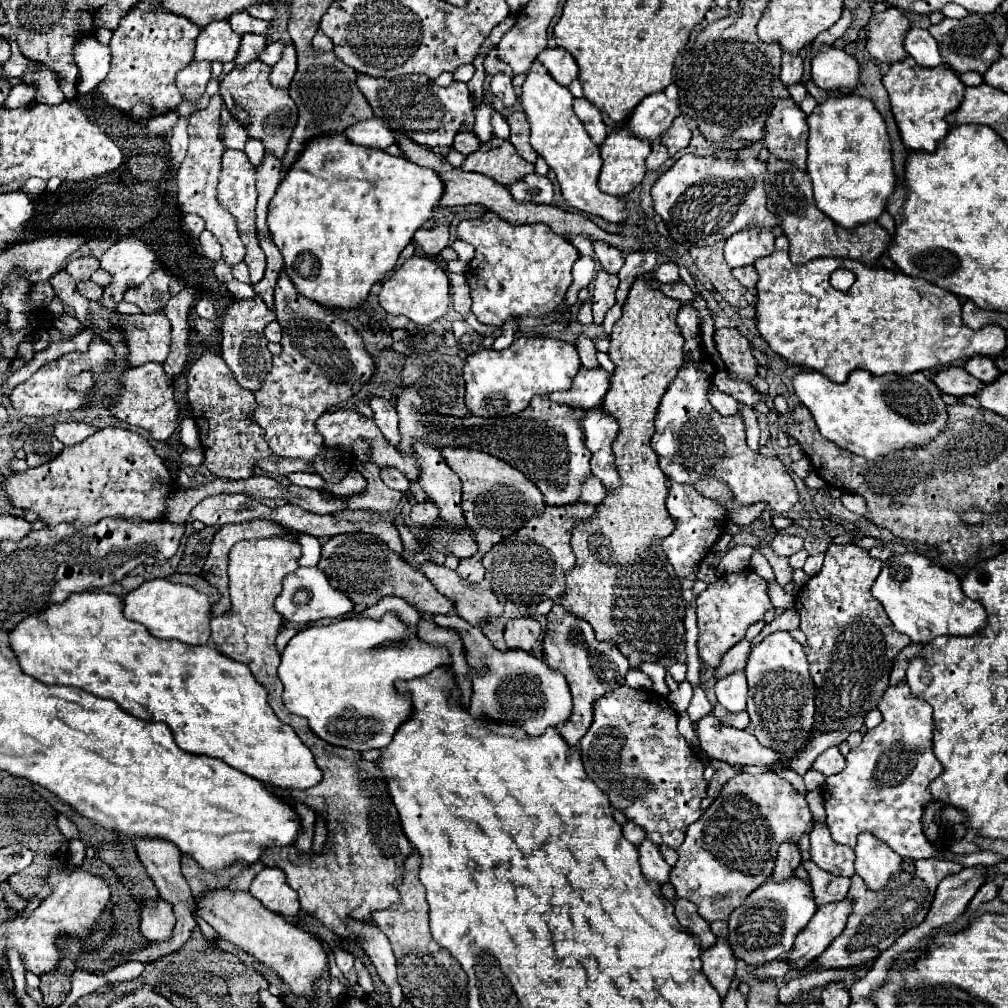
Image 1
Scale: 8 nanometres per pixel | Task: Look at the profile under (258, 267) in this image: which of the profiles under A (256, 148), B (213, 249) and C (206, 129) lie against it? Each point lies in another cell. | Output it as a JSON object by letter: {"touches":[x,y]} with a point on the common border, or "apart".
{"A":{"touches":[249,159]},"B":"apart","C":{"touches":[226,209]}}

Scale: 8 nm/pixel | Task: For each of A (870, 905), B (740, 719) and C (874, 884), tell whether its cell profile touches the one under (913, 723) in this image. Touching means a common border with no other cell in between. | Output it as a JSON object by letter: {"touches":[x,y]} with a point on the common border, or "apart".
{"A":{"touches":[923,858]},"B":"apart","C":{"touches":[881,841]}}

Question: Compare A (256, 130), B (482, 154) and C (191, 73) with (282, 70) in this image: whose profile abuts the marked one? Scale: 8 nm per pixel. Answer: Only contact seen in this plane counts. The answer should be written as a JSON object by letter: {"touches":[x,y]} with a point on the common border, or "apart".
{"A":{"touches":[272,83]},"B":"apart","C":"apart"}

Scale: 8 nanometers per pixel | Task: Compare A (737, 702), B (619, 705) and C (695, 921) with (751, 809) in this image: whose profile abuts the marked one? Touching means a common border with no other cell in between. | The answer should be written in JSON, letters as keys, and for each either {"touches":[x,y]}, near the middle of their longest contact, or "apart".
{"A":"apart","B":{"touches":[688,827]},"C":{"touches":[696,909]}}

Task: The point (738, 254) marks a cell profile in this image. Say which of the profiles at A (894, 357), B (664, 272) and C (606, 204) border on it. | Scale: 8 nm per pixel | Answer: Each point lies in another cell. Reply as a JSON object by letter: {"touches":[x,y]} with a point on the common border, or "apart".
{"A":{"touches":[769,254]},"B":"apart","C":"apart"}

